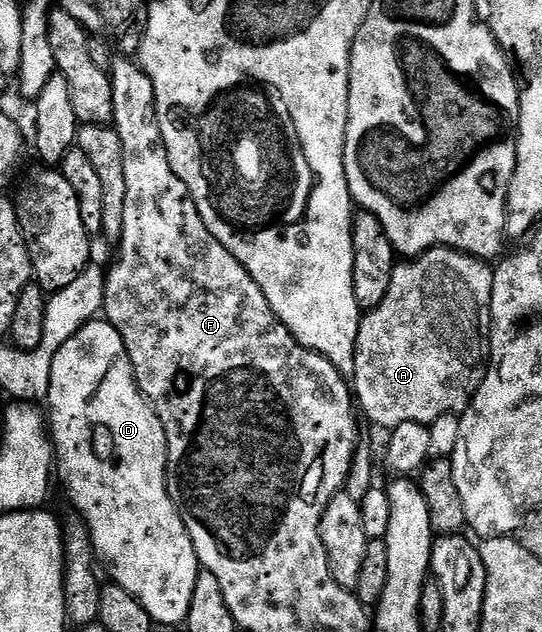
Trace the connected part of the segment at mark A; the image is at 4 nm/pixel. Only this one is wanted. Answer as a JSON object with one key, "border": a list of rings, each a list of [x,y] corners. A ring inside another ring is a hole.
{"border":[[[436,246],[417,258],[395,265],[388,296],[380,300],[375,310],[363,313],[356,336],[352,394],[357,409],[366,413],[368,421],[387,428],[409,422],[429,424],[440,416],[458,414],[469,406],[488,365],[493,279],[493,269],[483,259],[449,250],[446,246]]]}

